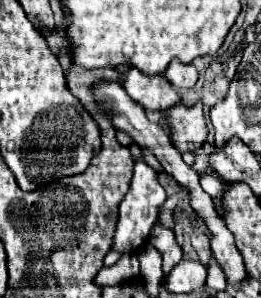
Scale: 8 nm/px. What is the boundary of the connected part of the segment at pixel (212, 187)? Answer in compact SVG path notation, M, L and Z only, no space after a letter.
M205 173L205 175L201 175L201 187L203 187L213 199L217 199L217 211L219 211L221 217L225 215L223 197L225 197L225 191L229 191L231 185L233 185L233 183L221 179L221 177L215 175L215 173Z

